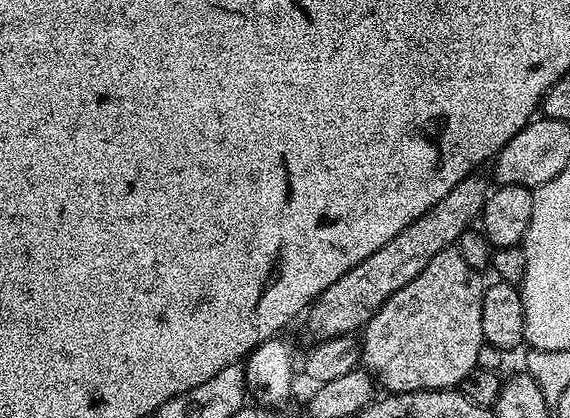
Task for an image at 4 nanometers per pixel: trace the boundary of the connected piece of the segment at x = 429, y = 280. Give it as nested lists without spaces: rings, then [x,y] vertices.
[[[449,249],[438,253],[434,257],[434,261],[430,261],[430,265],[426,265],[426,269],[422,269],[422,273],[418,273],[418,277],[414,277],[414,281],[410,281],[410,285],[402,285],[402,289],[398,289],[398,293],[394,293],[383,303],[378,309],[378,313],[374,313],[374,317],[370,317],[368,324],[362,328],[363,370],[367,371],[376,380],[377,384],[388,393],[399,393],[401,391],[446,391],[459,388],[464,380],[473,371],[477,370],[478,349],[482,349],[482,345],[485,343],[484,334],[482,333],[482,297],[484,296],[486,283],[485,280],[482,281],[480,278],[482,278],[481,272],[475,271],[470,265],[466,265],[466,261],[462,261],[459,250]]]

